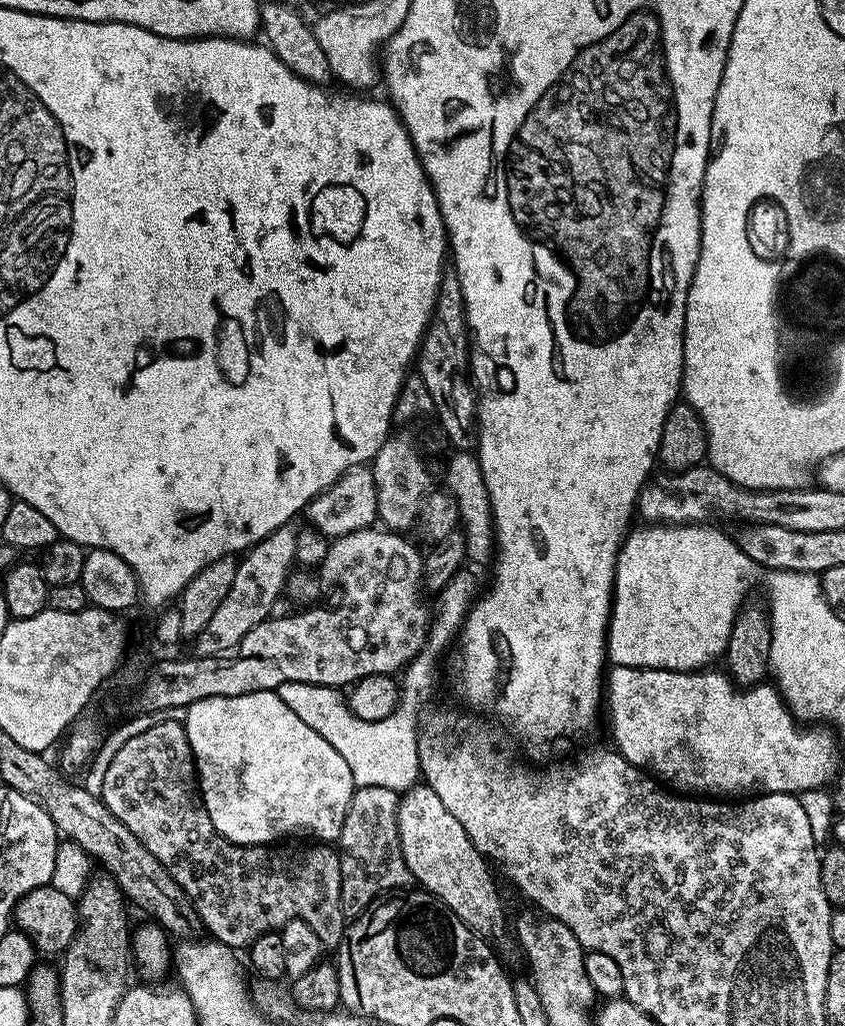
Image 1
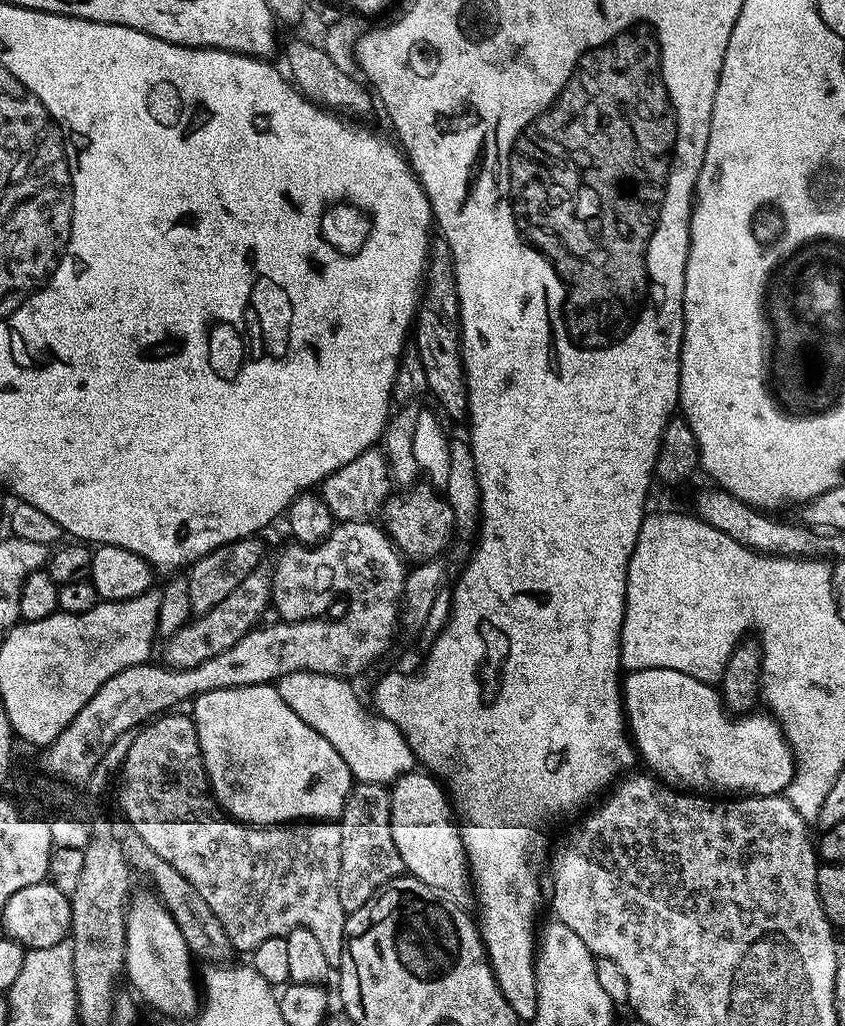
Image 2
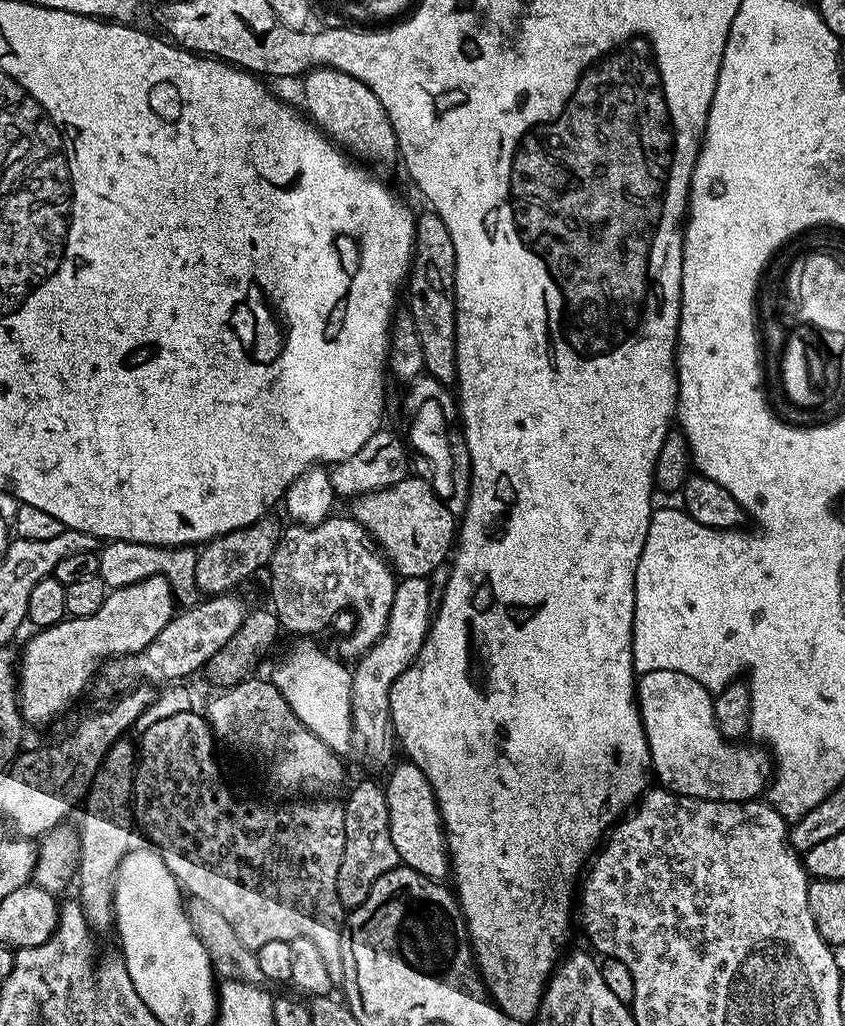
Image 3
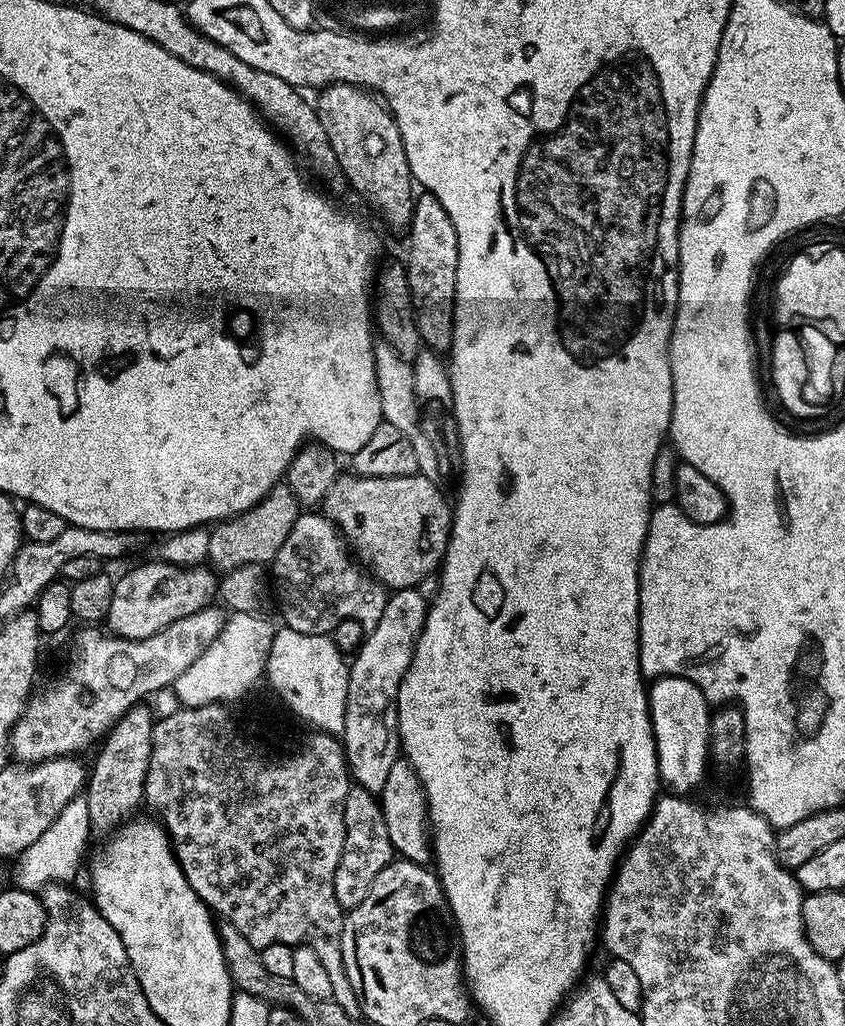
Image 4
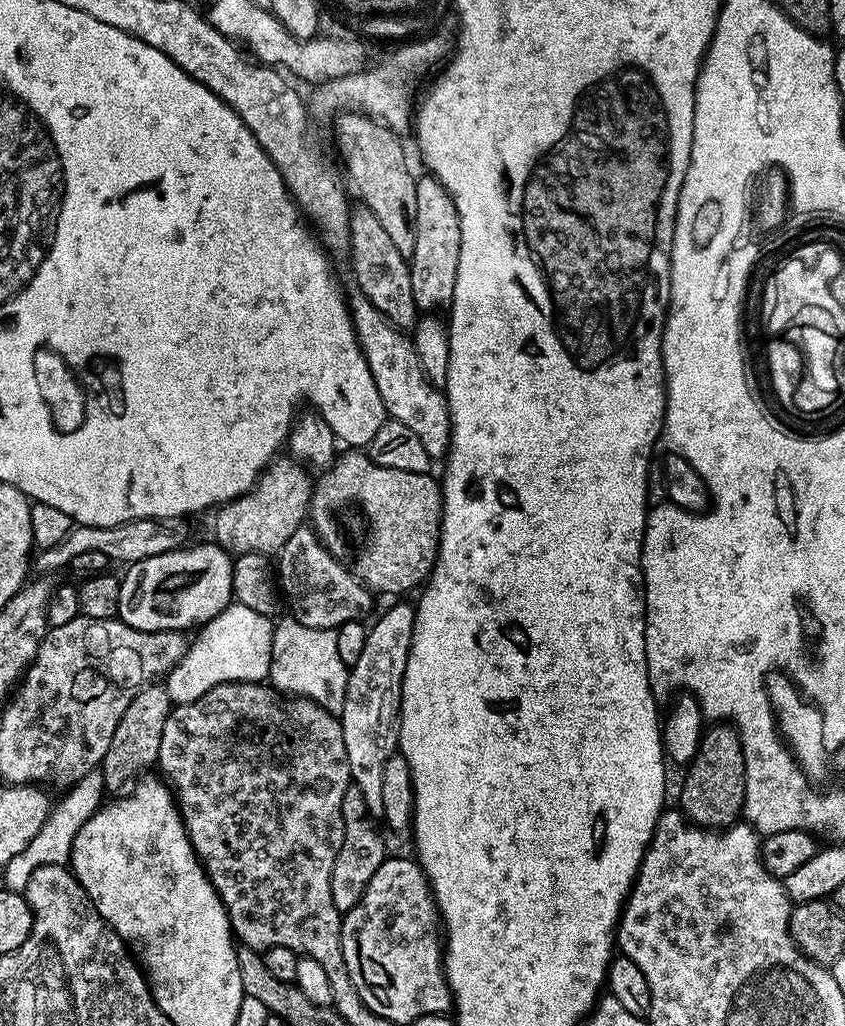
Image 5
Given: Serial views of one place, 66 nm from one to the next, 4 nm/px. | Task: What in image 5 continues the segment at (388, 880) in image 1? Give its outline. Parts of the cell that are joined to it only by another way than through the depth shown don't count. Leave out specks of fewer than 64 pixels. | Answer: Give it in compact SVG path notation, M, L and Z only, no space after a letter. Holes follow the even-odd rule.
M349 784L346 794L342 794L342 846L336 852L334 866L330 870L330 898L334 898L334 906L341 914L358 906L362 894L366 894L366 886L370 886L370 878L374 878L374 870L378 870L386 859L384 840L376 824L366 806L362 790L358 790L356 784Z

